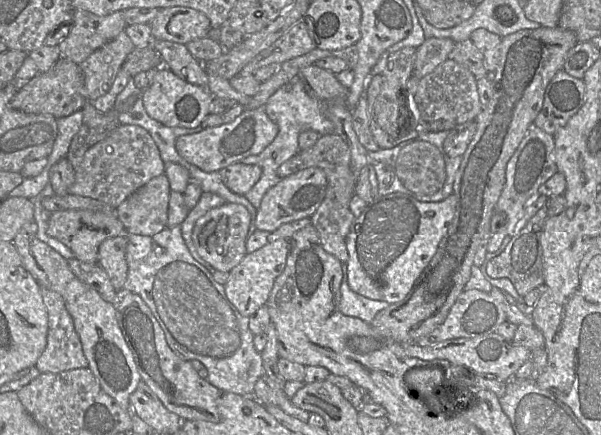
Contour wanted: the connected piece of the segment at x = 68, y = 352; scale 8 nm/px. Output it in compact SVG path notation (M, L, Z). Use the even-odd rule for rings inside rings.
M41 288L41 294L48 315L48 333L46 347L34 367L41 373L88 367L73 319L62 296L46 288Z

